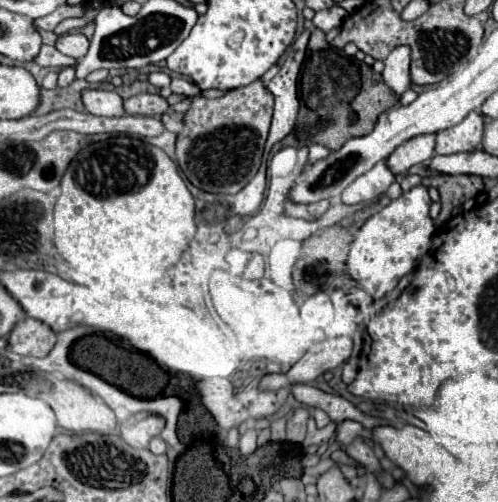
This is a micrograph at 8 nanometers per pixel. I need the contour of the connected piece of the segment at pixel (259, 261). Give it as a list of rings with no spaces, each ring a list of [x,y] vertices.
[[[253,253],[251,261],[247,263],[247,267],[245,267],[245,271],[243,271],[243,277],[245,277],[245,279],[259,279],[259,277],[263,277],[263,269],[265,269],[263,257],[261,257],[259,253]]]

